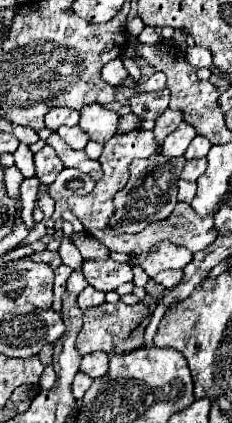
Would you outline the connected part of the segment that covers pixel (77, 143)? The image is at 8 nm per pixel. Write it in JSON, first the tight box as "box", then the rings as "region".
{"box":[58,126,90,150],"region":[[[66,126],[66,128],[58,128],[58,136],[74,150],[82,150],[86,146],[86,142],[90,140],[88,134],[80,128],[80,126]]]}

